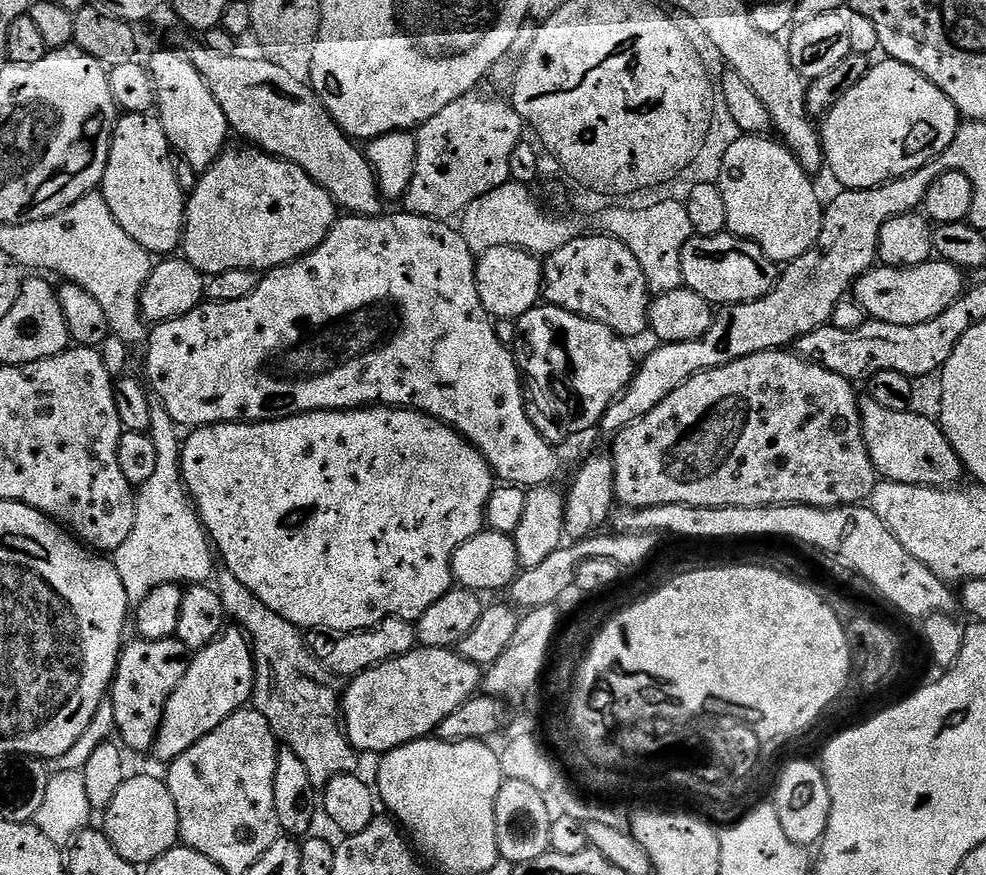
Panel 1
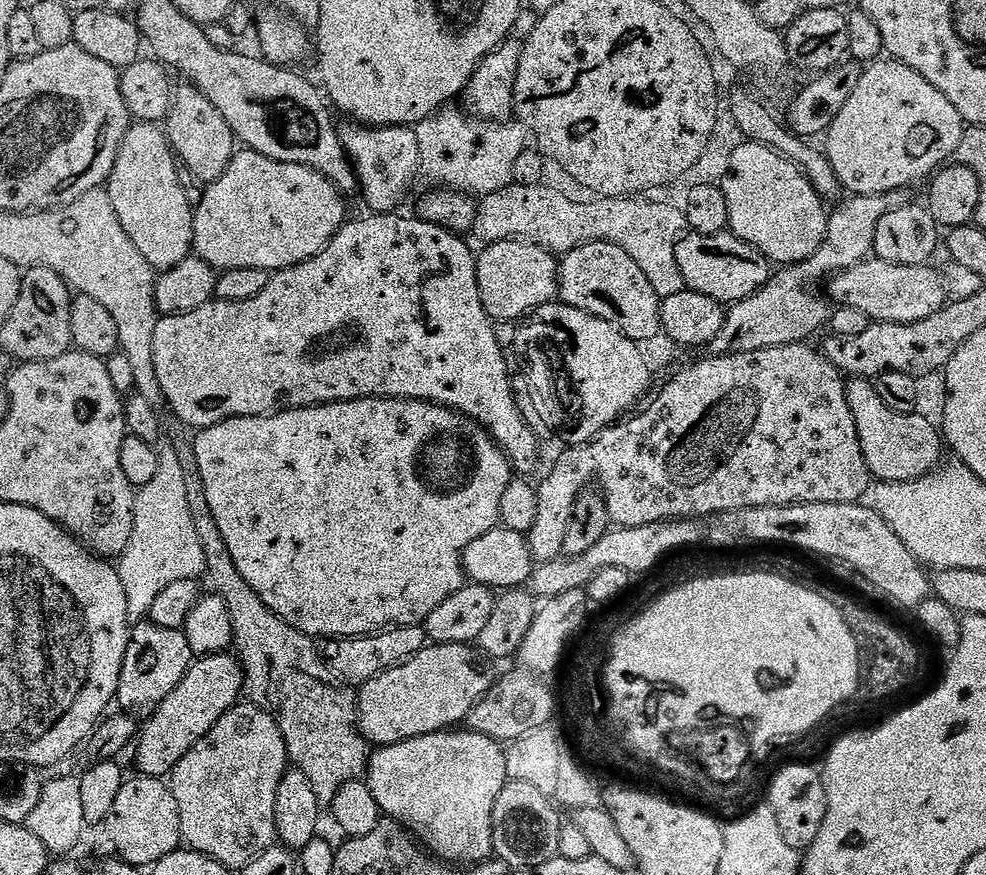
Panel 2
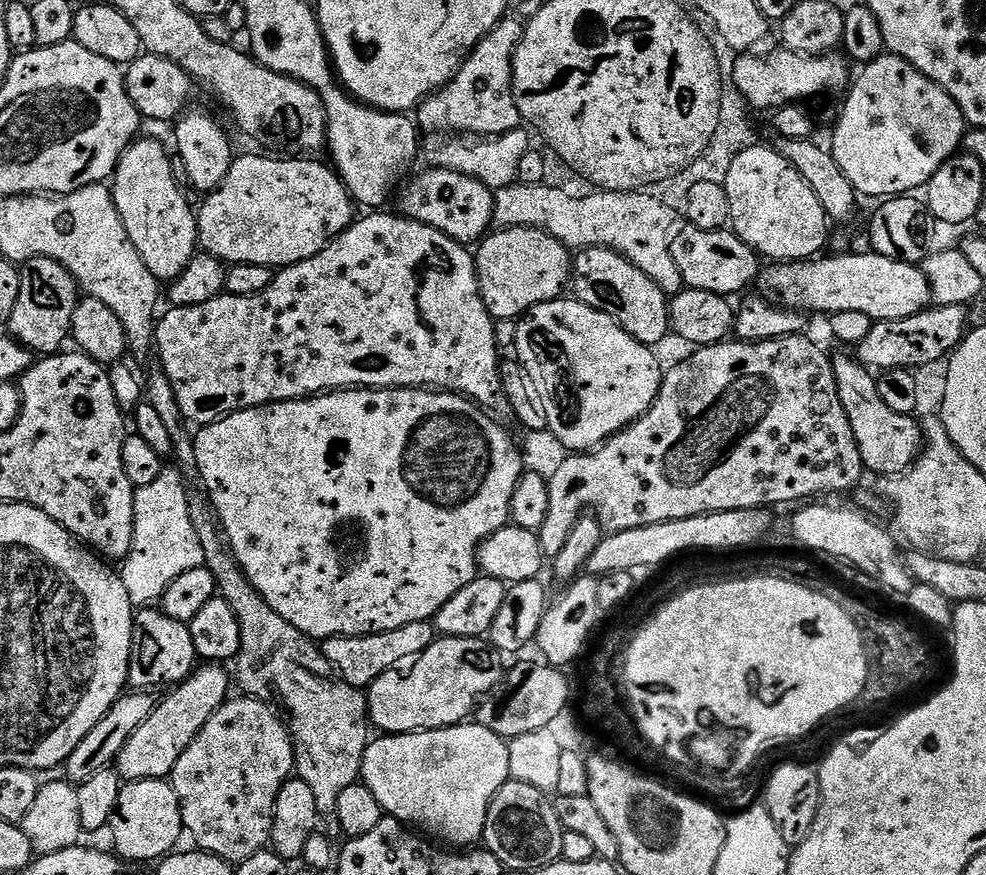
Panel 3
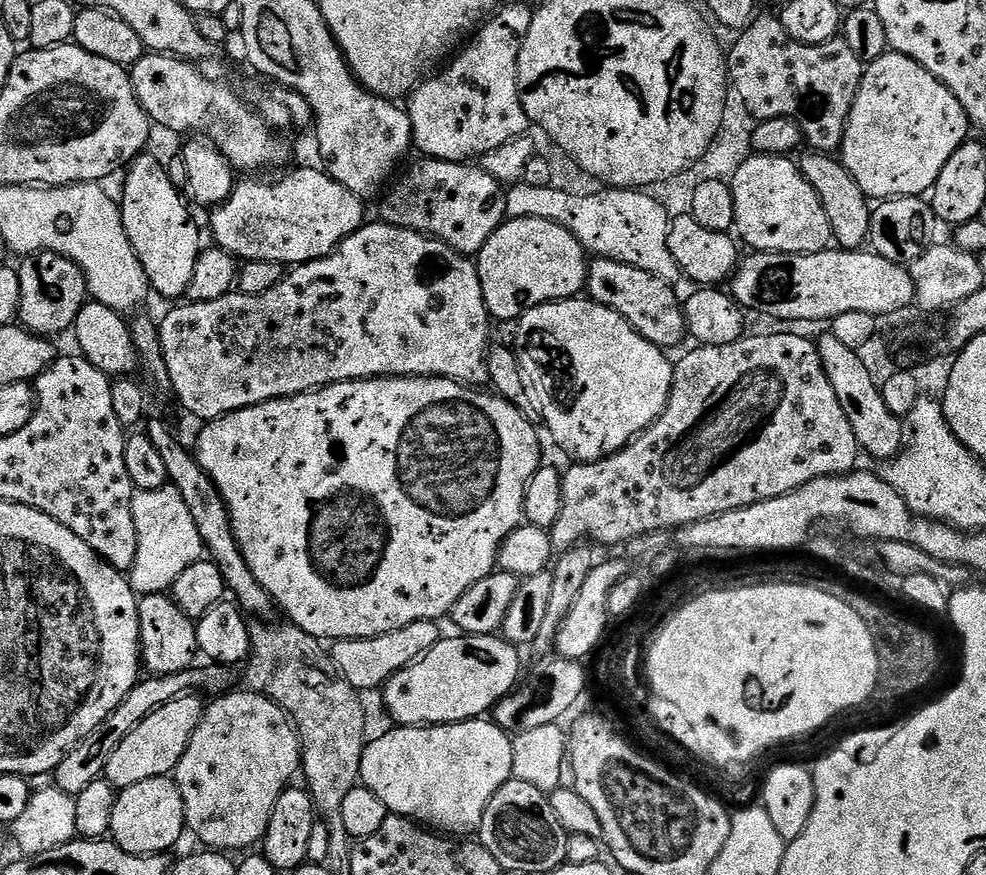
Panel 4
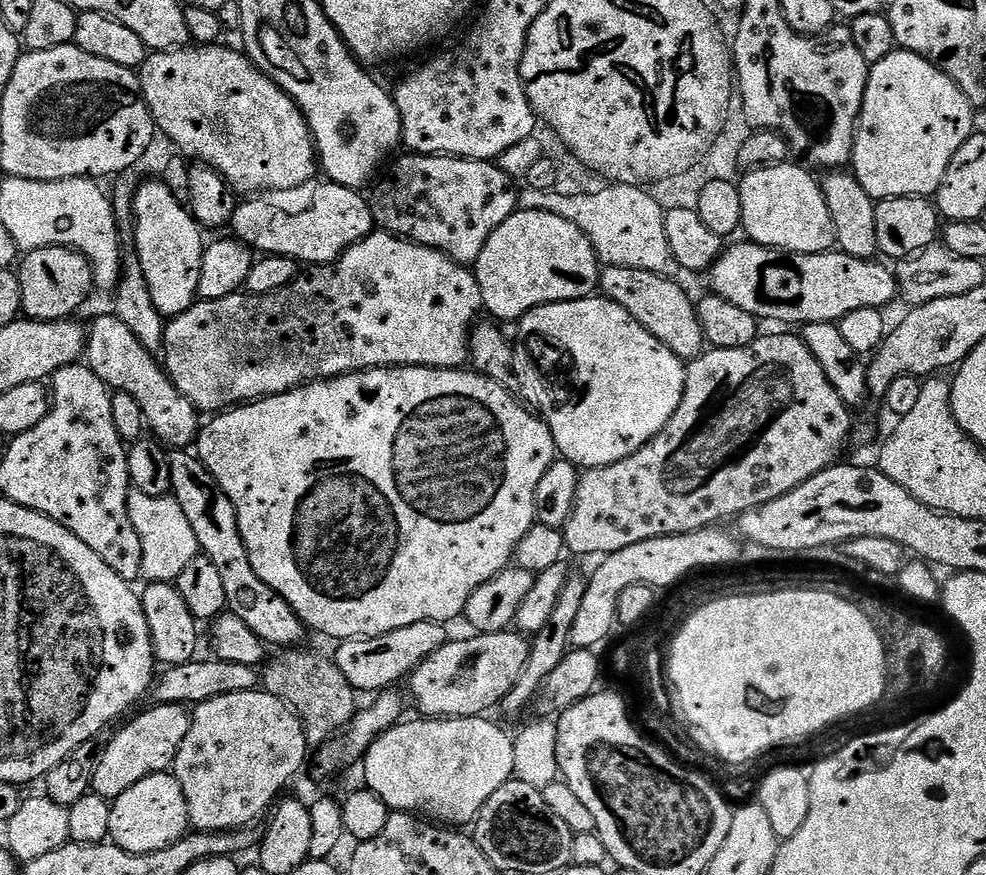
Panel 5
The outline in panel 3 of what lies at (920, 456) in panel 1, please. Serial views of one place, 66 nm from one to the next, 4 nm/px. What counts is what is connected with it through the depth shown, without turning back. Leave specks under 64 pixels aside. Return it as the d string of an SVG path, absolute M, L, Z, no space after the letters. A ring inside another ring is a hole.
M833 355L832 369L838 386L838 398L842 402L842 410L846 410L846 418L850 418L850 430L854 430L865 469L869 473L877 472L880 478L899 476L908 471L924 447L921 421L915 415L907 416L890 410L890 406L886 406L886 402L882 402L882 397L878 395L873 369L860 363L855 355Z

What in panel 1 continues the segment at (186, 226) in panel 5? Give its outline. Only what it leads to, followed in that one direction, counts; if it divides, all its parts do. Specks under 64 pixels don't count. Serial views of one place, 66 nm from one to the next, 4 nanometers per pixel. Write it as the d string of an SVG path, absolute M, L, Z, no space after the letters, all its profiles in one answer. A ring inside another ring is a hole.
M130 112L121 115L112 132L112 145L104 171L102 195L110 214L153 257L164 258L181 247L184 239L185 189L178 186L172 165L173 151L155 115Z

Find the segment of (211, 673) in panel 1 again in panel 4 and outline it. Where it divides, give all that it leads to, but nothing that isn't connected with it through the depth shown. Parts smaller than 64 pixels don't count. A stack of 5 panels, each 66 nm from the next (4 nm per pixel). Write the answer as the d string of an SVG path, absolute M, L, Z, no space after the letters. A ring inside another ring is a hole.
M196 694L180 696L177 700L166 702L166 706L154 710L154 714L142 718L142 722L138 722L138 726L134 726L134 730L130 730L130 734L126 734L126 738L122 738L118 750L114 750L114 754L110 754L110 762L106 762L103 779L109 780L113 788L123 790L130 786L138 786L138 782L146 782L146 778L171 777L176 771L182 754L186 754L186 746L190 746L190 738L194 734L194 730L198 730L198 722L204 717L206 704L200 699L201 697Z

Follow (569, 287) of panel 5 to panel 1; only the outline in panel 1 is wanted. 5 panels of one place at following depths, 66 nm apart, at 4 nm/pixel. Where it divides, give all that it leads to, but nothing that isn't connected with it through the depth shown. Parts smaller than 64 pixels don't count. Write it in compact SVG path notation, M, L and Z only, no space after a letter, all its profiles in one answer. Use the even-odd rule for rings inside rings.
M494 246L494 250L486 250L479 257L476 265L476 285L478 298L482 298L482 306L488 315L496 320L519 320L531 308L541 303L544 290L544 269L541 261L530 252L523 252L510 246Z

